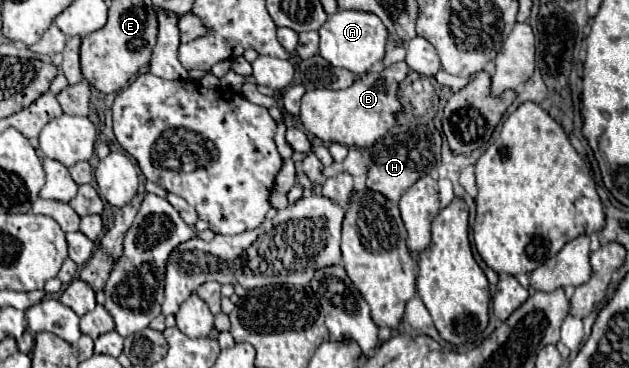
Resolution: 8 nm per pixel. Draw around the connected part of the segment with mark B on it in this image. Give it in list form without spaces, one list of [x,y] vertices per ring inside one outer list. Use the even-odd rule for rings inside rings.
[[[401,61],[393,67],[369,71],[343,91],[329,91],[329,89],[307,91],[301,99],[301,123],[309,133],[313,133],[323,143],[341,143],[355,149],[371,147],[395,125],[395,115],[403,111],[401,103],[395,97],[395,89],[399,81],[405,79],[405,75],[407,63]]]

